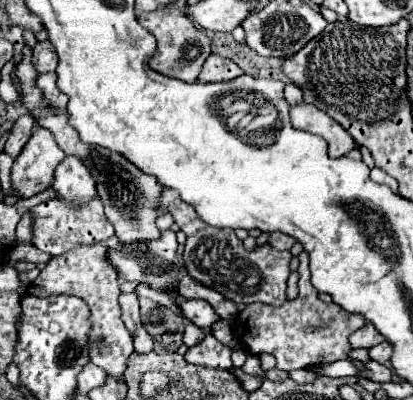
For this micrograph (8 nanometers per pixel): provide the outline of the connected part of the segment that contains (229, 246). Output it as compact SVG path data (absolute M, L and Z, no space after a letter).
M176 198L168 212L172 214L178 228L186 234L186 250L182 254L186 272L190 272L190 278L202 282L204 286L218 290L224 298L236 302L236 304L252 304L252 302L264 302L272 306L284 304L286 298L286 280L290 276L290 258L292 254L288 250L280 252L274 250L270 244L258 246L252 252L244 248L242 240L234 234L232 228L212 228L206 226L194 208L180 198Z

